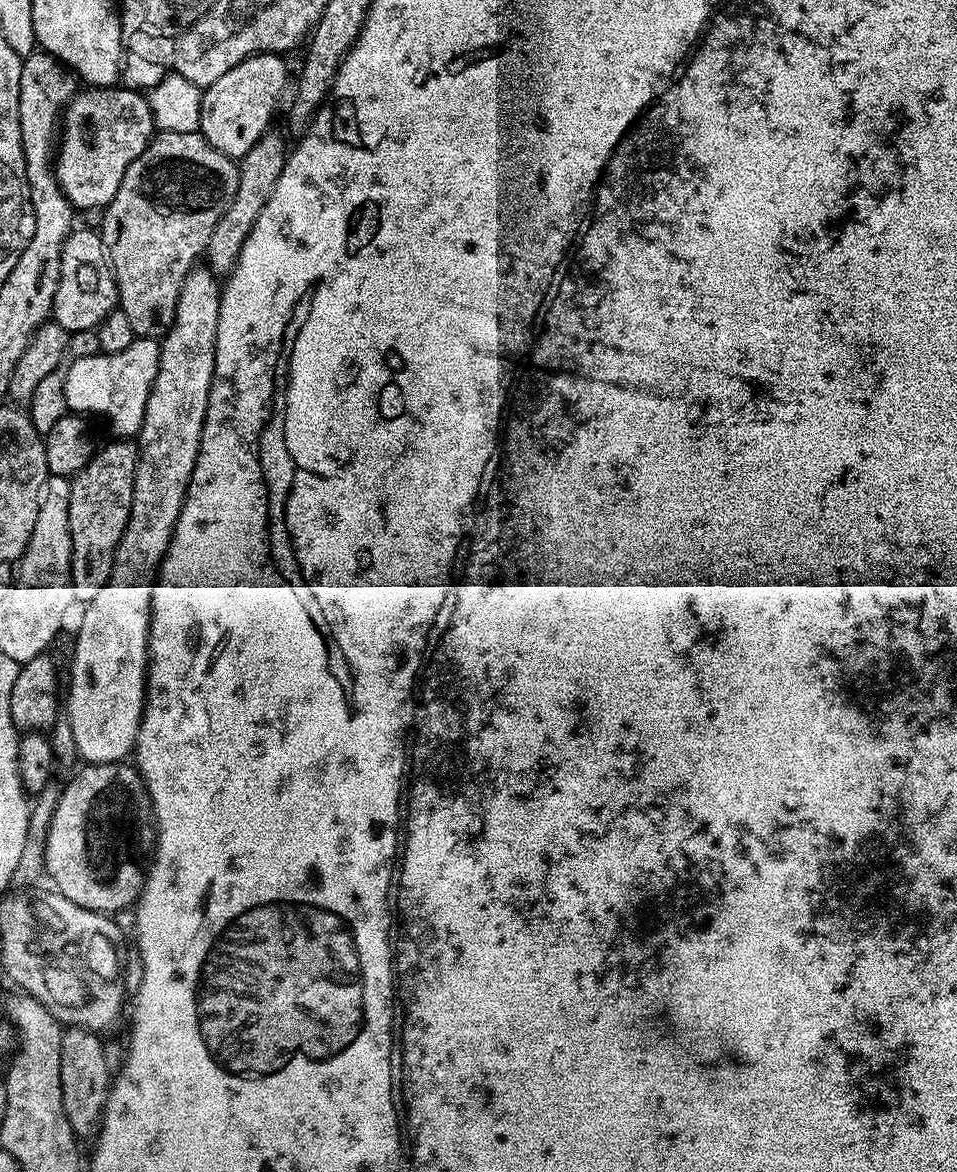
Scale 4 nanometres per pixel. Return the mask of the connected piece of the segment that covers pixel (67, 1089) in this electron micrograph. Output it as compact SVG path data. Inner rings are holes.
M65 1027L60 1034L60 1081L62 1082L62 1106L66 1110L66 1118L74 1130L77 1141L91 1141L100 1131L100 1119L106 1106L110 1075L108 1076L108 1056L100 1045L101 1037L84 1028Z

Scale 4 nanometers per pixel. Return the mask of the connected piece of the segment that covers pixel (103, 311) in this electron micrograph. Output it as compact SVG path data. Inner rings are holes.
M77 227L64 239L62 258L60 259L60 281L58 290L52 299L51 319L60 324L70 334L74 332L91 332L99 328L100 323L117 311L116 280L112 276L112 265L108 262L108 253L100 240L99 231Z

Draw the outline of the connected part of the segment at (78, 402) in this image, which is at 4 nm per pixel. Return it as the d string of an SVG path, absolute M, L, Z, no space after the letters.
M133 338L130 342L130 346L126 346L126 350L118 350L117 352L101 352L96 350L89 355L75 357L71 362L73 364L70 365L71 363L69 363L64 372L64 393L66 394L68 412L72 414L89 414L88 412L93 412L94 415L101 416L102 419L108 420L109 426L116 431L113 433L115 433L117 437L135 437L137 433L139 433L140 427L142 426L142 418L146 414L146 398L150 398L150 390L154 386L154 378L160 369L160 340L156 338Z

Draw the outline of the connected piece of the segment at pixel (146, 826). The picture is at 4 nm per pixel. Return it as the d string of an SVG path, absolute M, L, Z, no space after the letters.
M131 763L88 764L82 768L63 786L49 824L45 873L50 878L52 875L51 887L70 902L91 912L119 914L131 909L144 889L146 868L140 859L154 844L152 800Z

